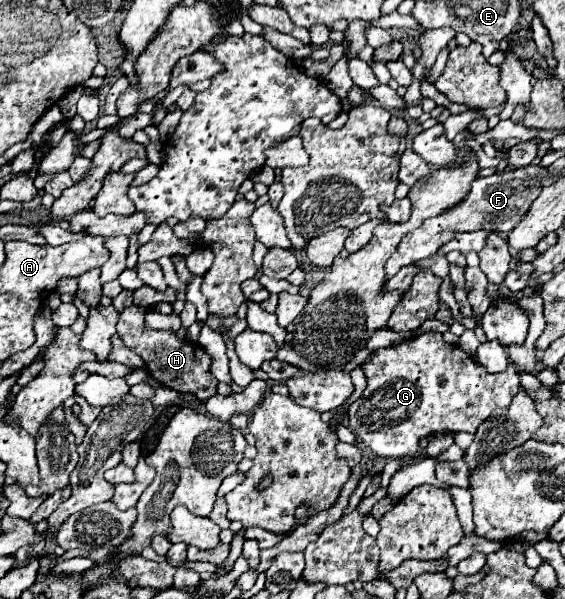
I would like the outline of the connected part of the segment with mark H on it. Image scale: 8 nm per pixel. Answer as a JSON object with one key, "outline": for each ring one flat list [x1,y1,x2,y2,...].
{"outline":[[130,306,122,310,116,330,118,330,120,340,130,350,136,350,136,354,144,358,148,370,152,370,152,376,160,384,172,390,178,390,182,394,194,394,200,400,208,400,210,396,216,394,218,380,210,374,210,356,198,344,190,340,178,340,176,334,170,330,146,330,144,328,144,308]]}

